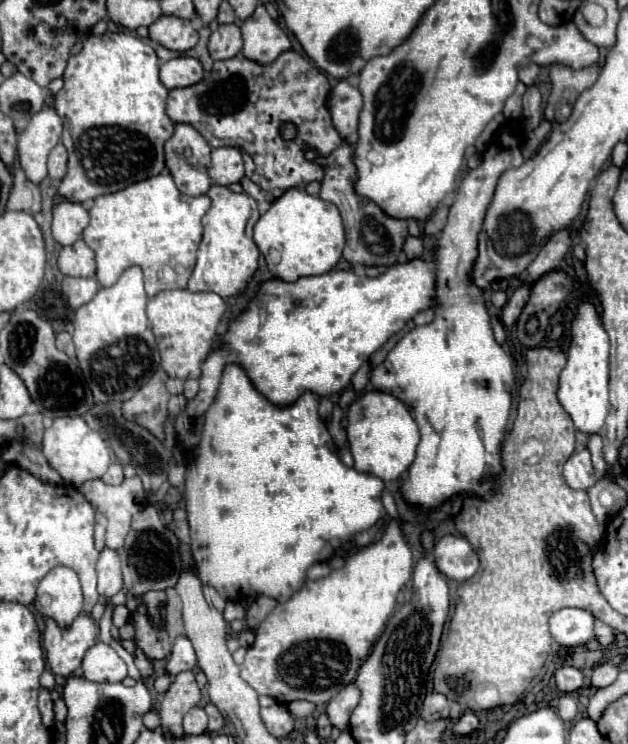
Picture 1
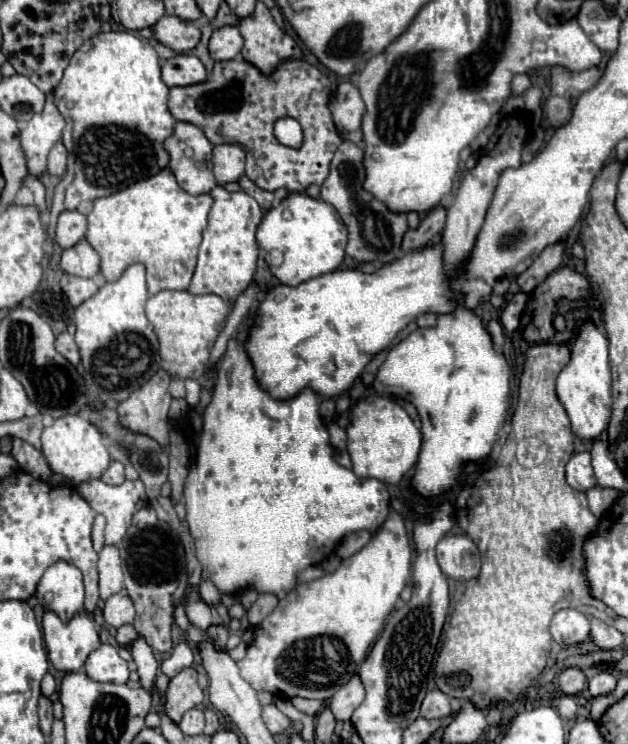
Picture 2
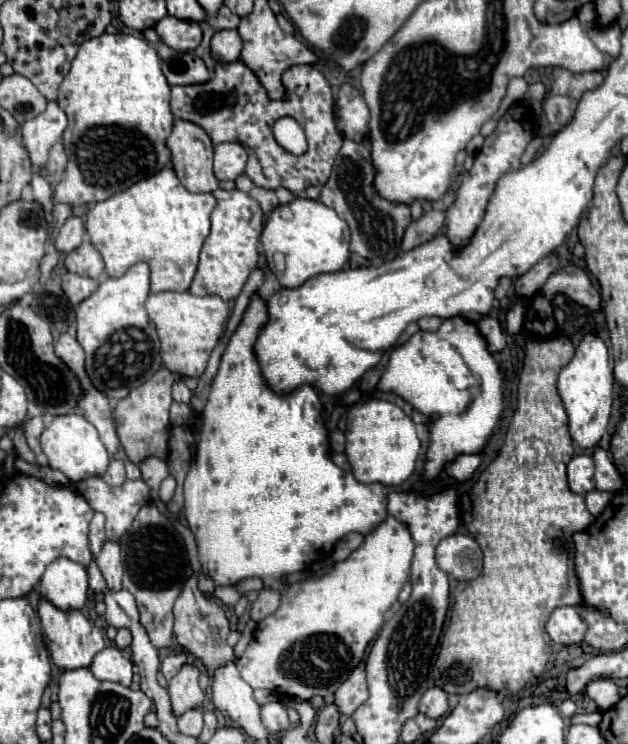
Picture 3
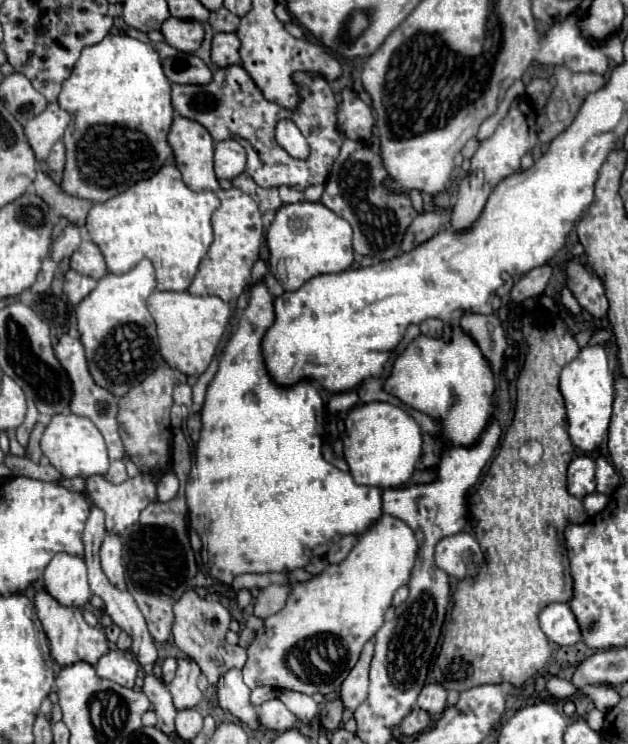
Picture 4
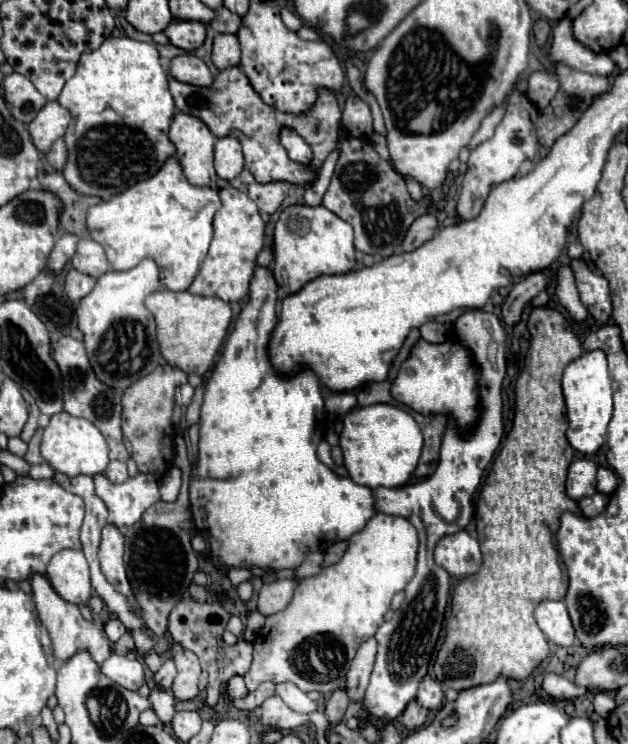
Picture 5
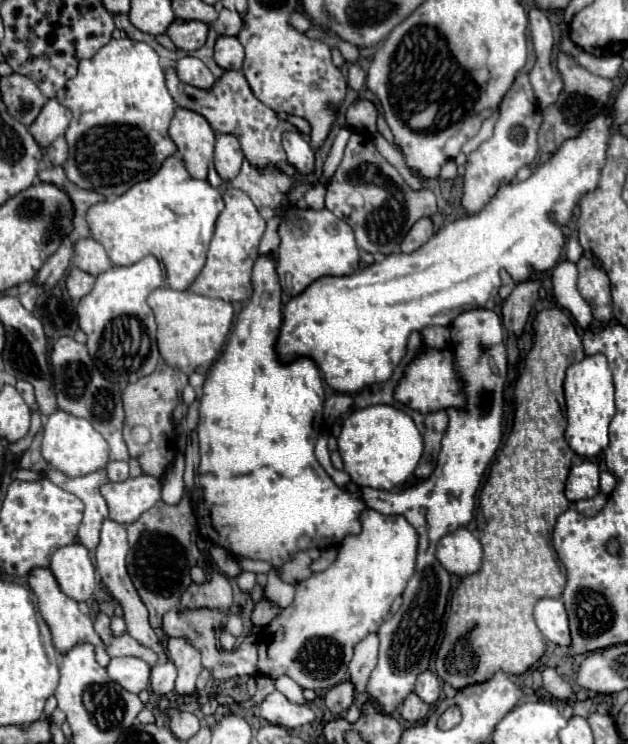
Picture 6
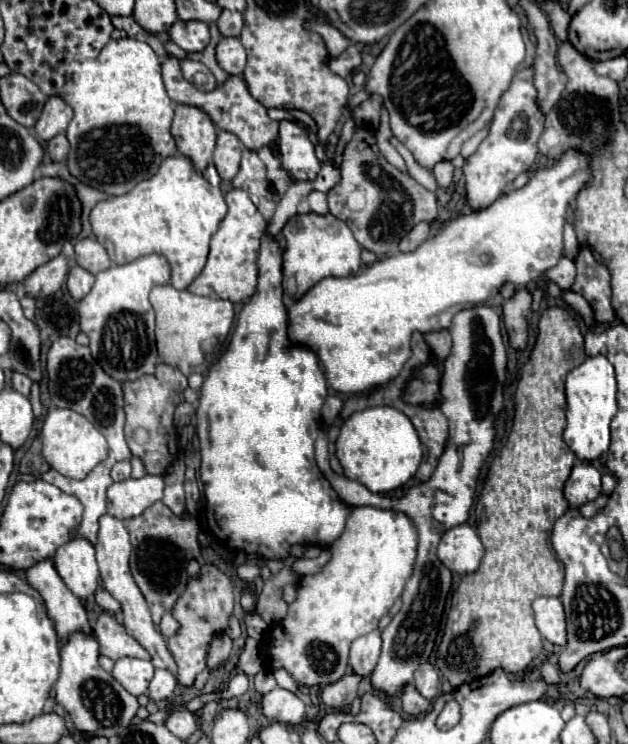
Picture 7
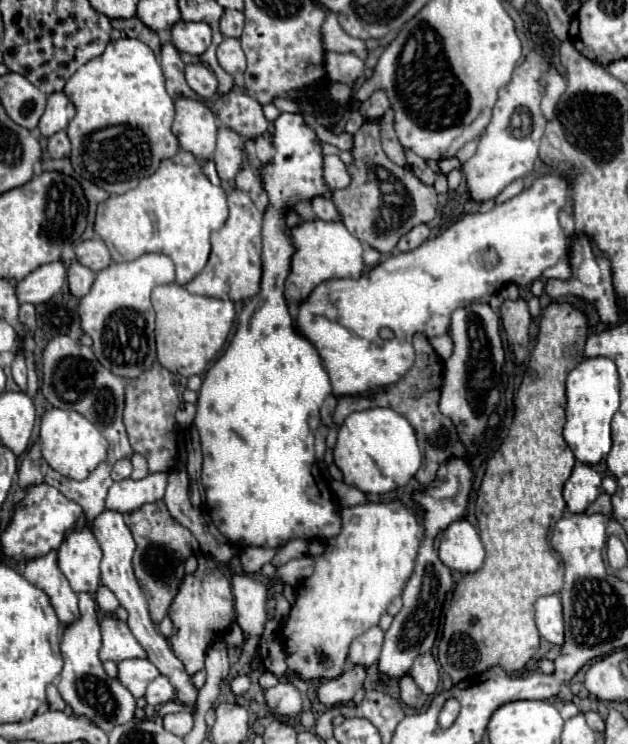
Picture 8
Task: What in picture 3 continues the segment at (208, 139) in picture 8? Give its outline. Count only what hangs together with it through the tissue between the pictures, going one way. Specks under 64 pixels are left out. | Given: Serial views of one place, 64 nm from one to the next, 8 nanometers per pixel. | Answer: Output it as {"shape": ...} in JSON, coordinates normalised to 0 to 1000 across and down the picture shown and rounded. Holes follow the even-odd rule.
{"shape":[[[277,161],[277,175],[264,196],[274,204],[274,226],[299,258],[341,258],[347,253],[347,242],[338,231],[338,188],[318,169],[299,161]]]}

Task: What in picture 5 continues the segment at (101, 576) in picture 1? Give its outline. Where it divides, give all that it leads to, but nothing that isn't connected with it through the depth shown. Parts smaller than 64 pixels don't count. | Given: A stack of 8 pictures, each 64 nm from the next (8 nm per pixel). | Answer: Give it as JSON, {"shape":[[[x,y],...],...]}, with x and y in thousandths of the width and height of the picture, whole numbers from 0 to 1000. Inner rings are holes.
{"shape":[[[172,704],[162,715],[162,731],[159,731],[159,742],[156,742],[162,769],[172,777],[172,782],[191,798],[197,798],[204,804],[213,804],[210,793],[207,793],[207,785],[204,785],[204,777],[201,777],[201,763],[197,763],[197,755],[194,755],[194,745],[197,745],[197,720],[185,707]]]}

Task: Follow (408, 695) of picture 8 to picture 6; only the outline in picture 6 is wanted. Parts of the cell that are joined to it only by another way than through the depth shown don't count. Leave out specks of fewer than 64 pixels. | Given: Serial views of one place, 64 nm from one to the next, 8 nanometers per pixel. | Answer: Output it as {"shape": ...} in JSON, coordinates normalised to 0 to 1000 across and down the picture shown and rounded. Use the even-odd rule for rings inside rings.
{"shape":[[[653,933],[643,946],[637,949],[637,962],[656,973],[662,970],[672,970],[678,962],[682,962],[682,946],[675,946],[662,933]]]}

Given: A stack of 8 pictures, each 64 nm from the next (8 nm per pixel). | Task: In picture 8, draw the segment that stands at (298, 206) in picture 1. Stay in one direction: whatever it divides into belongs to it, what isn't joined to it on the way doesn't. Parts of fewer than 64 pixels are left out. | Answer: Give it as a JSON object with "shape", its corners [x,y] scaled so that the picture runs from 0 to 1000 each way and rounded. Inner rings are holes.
{"shape":[[[510,293],[500,296],[475,296],[459,306],[468,341],[462,352],[462,368],[455,374],[455,401],[465,409],[478,409],[490,401],[490,395],[516,376],[525,374],[573,374],[580,360],[576,352],[576,325],[564,320],[545,298],[519,298]]]}

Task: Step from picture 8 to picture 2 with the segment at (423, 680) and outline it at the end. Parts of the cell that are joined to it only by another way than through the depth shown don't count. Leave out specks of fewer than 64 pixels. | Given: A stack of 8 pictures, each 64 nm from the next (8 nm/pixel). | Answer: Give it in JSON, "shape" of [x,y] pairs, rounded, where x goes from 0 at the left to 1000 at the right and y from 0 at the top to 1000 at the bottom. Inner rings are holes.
{"shape":[[[688,927],[678,933],[672,944],[672,962],[675,965],[713,965],[720,960],[713,935],[701,927]]]}

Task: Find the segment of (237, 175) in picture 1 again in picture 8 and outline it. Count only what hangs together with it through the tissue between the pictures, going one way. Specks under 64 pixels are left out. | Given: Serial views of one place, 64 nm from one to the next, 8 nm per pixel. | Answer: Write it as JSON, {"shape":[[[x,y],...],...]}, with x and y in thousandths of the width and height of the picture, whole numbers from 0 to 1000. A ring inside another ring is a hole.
{"shape":[[[360,169],[347,172],[347,196],[341,204],[341,218],[344,218],[347,237],[354,242],[366,242],[379,234],[389,212],[385,199],[389,199],[389,185],[382,180],[376,180]]]}

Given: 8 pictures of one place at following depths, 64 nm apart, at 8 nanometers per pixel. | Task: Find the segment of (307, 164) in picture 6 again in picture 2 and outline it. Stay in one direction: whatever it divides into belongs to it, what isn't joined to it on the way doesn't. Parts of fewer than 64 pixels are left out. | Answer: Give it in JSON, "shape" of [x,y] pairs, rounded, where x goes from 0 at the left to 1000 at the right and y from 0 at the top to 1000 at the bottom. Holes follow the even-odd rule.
{"shape":[[[468,159],[443,161],[439,169],[436,169],[436,180],[455,196],[478,199],[478,194],[481,194],[481,172],[478,172],[478,167]]]}

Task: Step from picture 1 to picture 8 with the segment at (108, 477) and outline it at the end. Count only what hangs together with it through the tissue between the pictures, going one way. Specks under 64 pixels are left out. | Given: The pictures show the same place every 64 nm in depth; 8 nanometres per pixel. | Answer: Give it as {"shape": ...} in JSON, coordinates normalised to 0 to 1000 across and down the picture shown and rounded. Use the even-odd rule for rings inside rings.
{"shape":[[[201,616],[188,618],[178,626],[178,645],[201,645],[201,642],[207,642],[207,634],[210,634],[210,621]]]}

